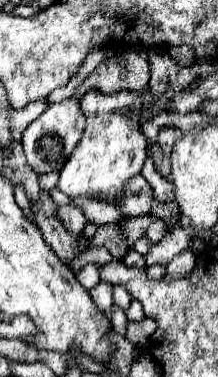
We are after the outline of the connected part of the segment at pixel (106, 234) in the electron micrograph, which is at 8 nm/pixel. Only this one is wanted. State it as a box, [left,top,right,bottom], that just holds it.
[91,225,127,259]

